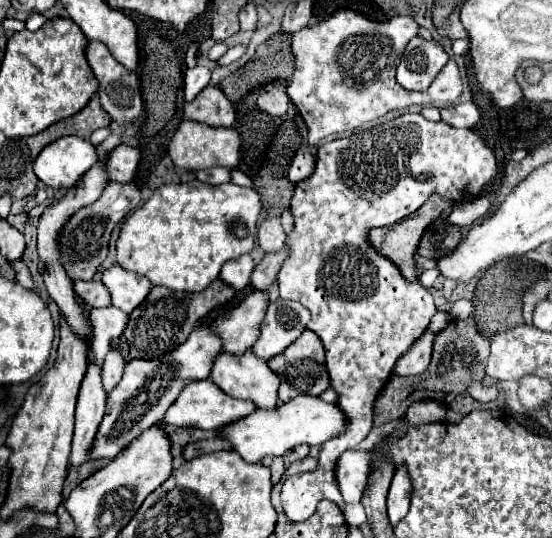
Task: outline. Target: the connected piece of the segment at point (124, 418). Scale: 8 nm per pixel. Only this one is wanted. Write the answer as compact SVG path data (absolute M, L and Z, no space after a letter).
M196 327L192 335L176 351L170 351L164 359L130 359L124 367L124 377L118 387L108 395L106 415L100 423L94 447L90 451L92 459L114 459L120 449L124 449L134 437L144 429L162 421L168 407L178 399L182 387L196 379L210 377L214 359L222 353L222 339L210 327Z

